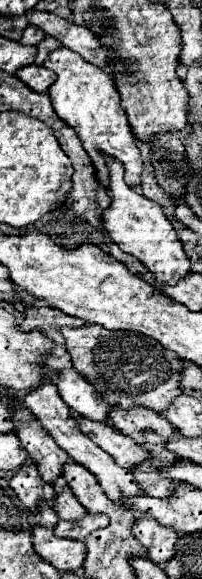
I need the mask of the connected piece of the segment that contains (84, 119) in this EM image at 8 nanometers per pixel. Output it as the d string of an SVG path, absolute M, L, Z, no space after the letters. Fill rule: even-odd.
M66 46L52 50L48 54L44 66L56 74L56 82L48 90L48 94L52 98L52 106L54 106L56 114L68 126L72 126L76 130L78 138L82 140L84 150L90 154L90 158L94 162L98 180L104 186L108 184L106 182L108 168L106 168L106 162L102 158L102 154L106 152L106 156L112 156L124 164L126 184L138 186L140 174L142 174L142 158L140 158L140 150L136 146L136 140L132 136L132 130L128 126L126 112L120 106L120 98L118 98L118 92L116 92L116 86L114 86L114 80L110 78L110 74L106 74L98 66L82 60L82 56L74 54Z

